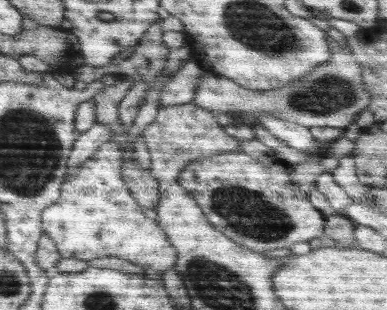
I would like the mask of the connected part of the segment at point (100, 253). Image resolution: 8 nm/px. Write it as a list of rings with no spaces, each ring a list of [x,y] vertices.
[[[103,143],[85,162],[65,178],[65,194],[49,210],[45,209],[45,230],[56,244],[62,258],[81,261],[95,258],[115,257],[139,266],[151,267],[163,272],[177,263],[177,251],[173,249],[163,229],[155,220],[143,214],[141,206],[133,199],[131,191],[121,178],[122,151],[121,145]]]

